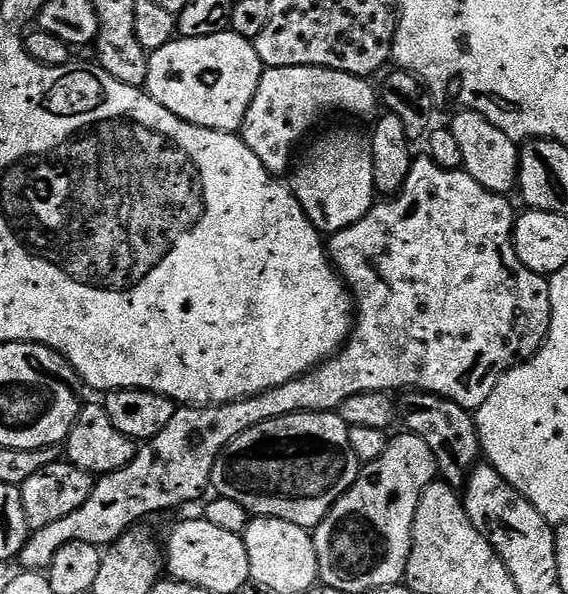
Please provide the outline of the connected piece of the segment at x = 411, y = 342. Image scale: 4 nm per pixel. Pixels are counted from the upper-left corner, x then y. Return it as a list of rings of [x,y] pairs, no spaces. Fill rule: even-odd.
[[[416,158],[412,162],[409,169],[409,177],[405,177],[405,185],[401,185],[401,189],[397,194],[376,202],[365,213],[365,217],[357,221],[356,224],[349,225],[348,228],[341,229],[340,232],[332,234],[329,242],[326,244],[331,263],[336,271],[339,272],[340,279],[346,283],[347,290],[350,291],[353,300],[353,326],[350,335],[347,337],[347,342],[334,355],[324,359],[313,370],[297,376],[293,381],[289,381],[285,385],[277,385],[273,389],[263,391],[259,395],[250,395],[247,399],[238,399],[232,403],[180,406],[173,413],[173,421],[169,421],[169,425],[165,425],[165,429],[161,429],[161,433],[157,433],[152,439],[146,440],[136,450],[133,461],[129,461],[127,467],[122,467],[113,473],[101,475],[96,478],[93,493],[89,493],[89,501],[85,501],[85,505],[81,505],[81,509],[75,510],[74,513],[69,513],[69,517],[61,517],[61,521],[53,521],[53,525],[45,525],[45,529],[37,529],[28,534],[27,543],[21,549],[17,560],[18,566],[22,570],[46,572],[53,561],[53,557],[57,557],[57,549],[61,549],[73,541],[84,539],[86,543],[92,543],[94,547],[103,549],[112,543],[116,543],[123,534],[130,531],[140,521],[143,521],[146,515],[153,514],[154,511],[167,511],[170,507],[179,507],[182,503],[193,502],[194,499],[201,498],[200,500],[202,500],[208,494],[213,465],[217,461],[219,454],[233,440],[241,437],[241,433],[245,433],[265,421],[276,419],[277,417],[285,417],[286,415],[296,415],[298,411],[338,412],[340,405],[345,401],[349,401],[349,397],[357,397],[357,393],[373,393],[374,391],[403,393],[408,389],[412,391],[427,391],[429,394],[440,395],[441,398],[455,402],[457,405],[463,407],[464,410],[474,413],[479,410],[481,405],[485,405],[486,399],[489,398],[489,393],[493,393],[497,381],[509,368],[516,367],[517,364],[525,362],[526,359],[532,359],[542,349],[543,342],[547,339],[547,334],[551,328],[549,279],[546,275],[538,275],[529,269],[525,269],[525,265],[521,265],[521,257],[517,257],[517,249],[513,245],[517,211],[511,208],[510,202],[512,200],[508,196],[498,195],[489,189],[485,189],[485,185],[477,185],[477,181],[473,181],[473,177],[469,177],[467,171],[462,169],[457,171],[441,169],[441,165],[437,165],[431,158],[422,158]]]

